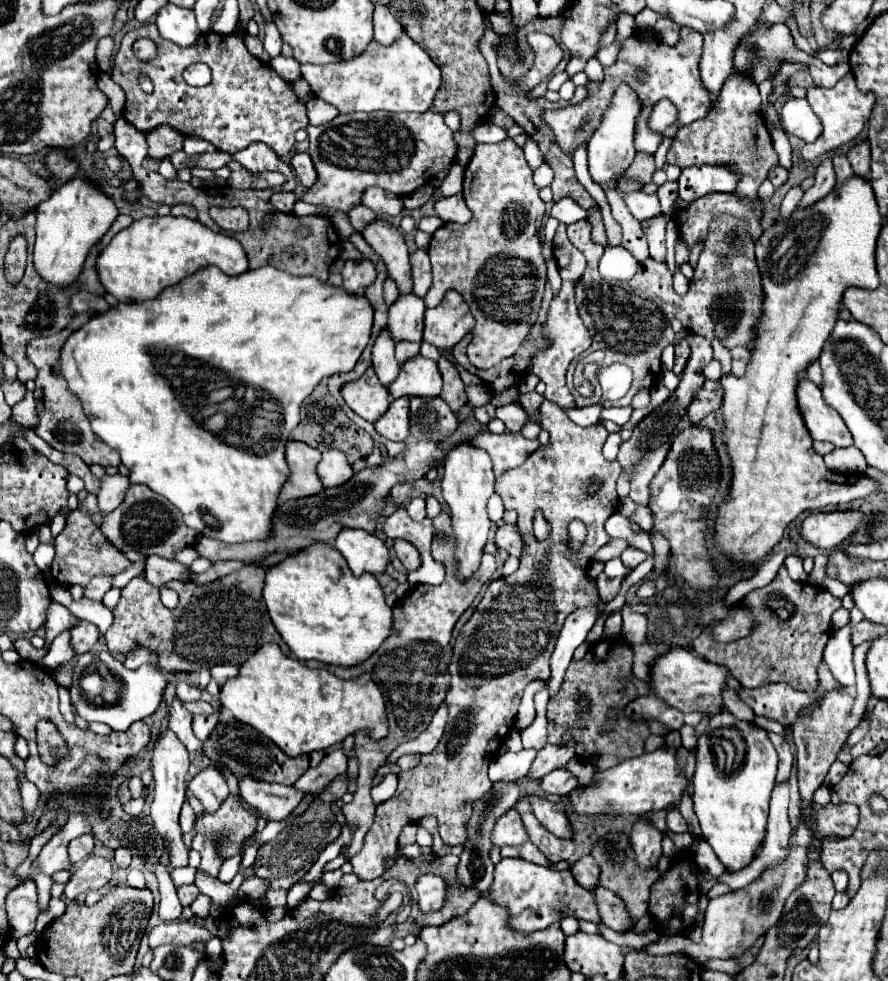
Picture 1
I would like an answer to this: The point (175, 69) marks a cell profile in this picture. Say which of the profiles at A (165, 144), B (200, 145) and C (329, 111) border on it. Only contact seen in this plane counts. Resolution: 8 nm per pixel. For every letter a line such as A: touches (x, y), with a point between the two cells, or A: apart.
A: touches (167, 124)
B: touches (204, 139)
C: touches (306, 113)

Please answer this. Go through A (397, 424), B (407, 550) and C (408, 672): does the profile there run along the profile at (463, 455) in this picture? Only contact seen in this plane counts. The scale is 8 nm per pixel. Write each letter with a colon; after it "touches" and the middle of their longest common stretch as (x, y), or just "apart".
A: apart
B: apart
C: touches (456, 558)

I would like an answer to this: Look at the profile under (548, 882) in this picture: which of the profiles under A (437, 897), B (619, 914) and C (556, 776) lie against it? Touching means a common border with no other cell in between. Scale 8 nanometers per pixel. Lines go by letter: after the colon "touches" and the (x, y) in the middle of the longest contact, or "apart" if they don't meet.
A: apart
B: touches (595, 905)
C: apart

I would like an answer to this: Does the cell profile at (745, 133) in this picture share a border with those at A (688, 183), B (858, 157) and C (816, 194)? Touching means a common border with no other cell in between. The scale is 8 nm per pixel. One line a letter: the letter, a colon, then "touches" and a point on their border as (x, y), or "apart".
A: touches (720, 167)
B: apart
C: apart

